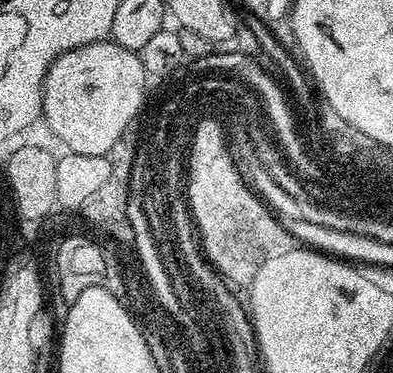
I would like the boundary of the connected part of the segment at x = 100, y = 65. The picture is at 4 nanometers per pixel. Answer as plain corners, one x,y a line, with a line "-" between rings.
114,40
85,44
79,50
66,50
47,70
43,81
43,113
47,126
73,154
108,155
117,140
128,133
131,121
139,114
147,98
149,75
138,53
118,46

